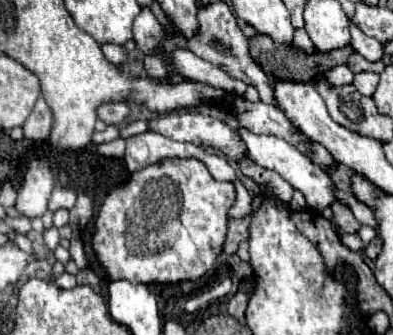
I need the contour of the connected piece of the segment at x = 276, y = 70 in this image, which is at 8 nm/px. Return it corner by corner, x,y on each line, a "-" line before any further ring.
254,36
248,38
250,42
250,56
262,70
274,78
294,78
294,82
310,82
312,74
316,70
336,66
336,64
346,64
346,58
354,52
352,46
346,46
342,50
332,50
332,52
316,52
312,56
304,56
298,52
296,46
282,46
274,44
272,38
268,36

